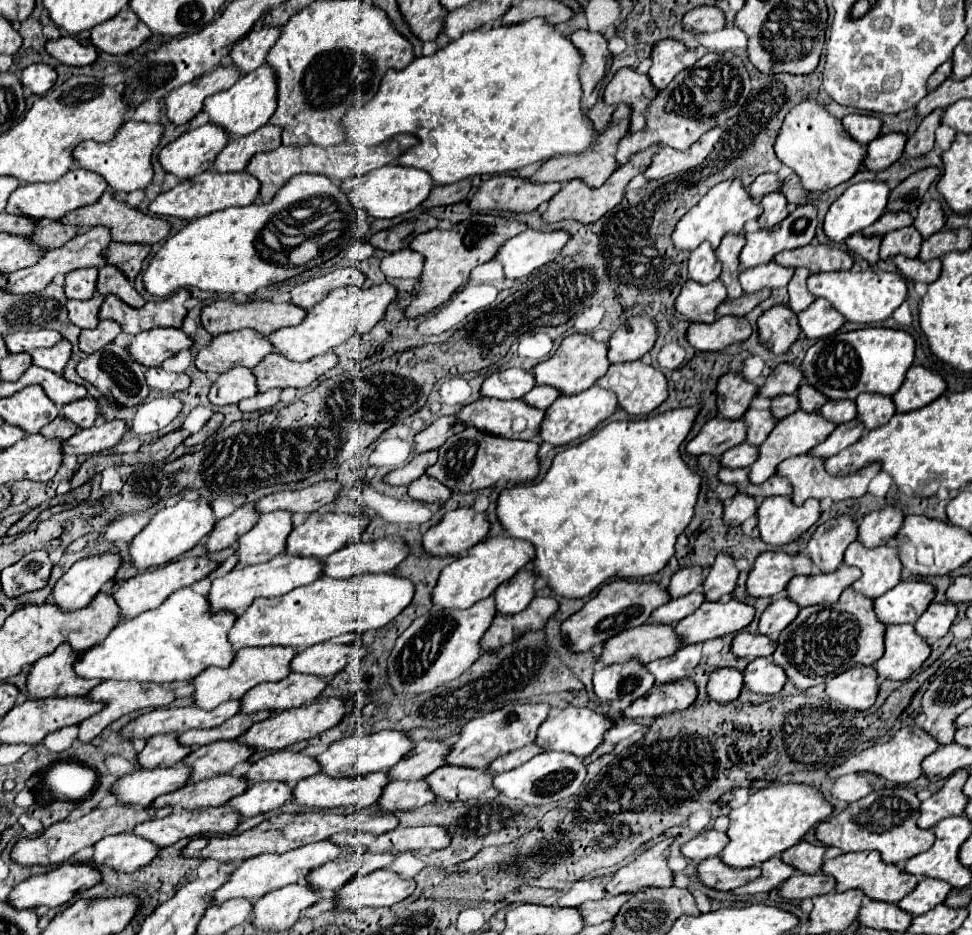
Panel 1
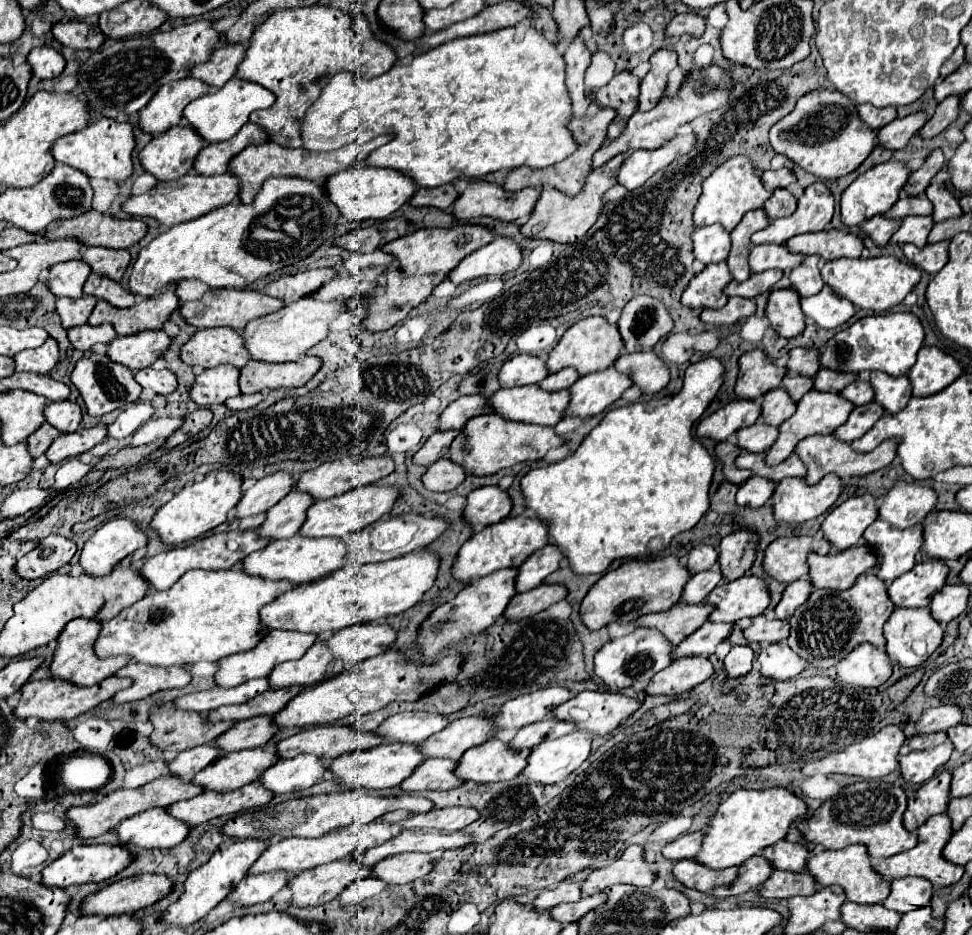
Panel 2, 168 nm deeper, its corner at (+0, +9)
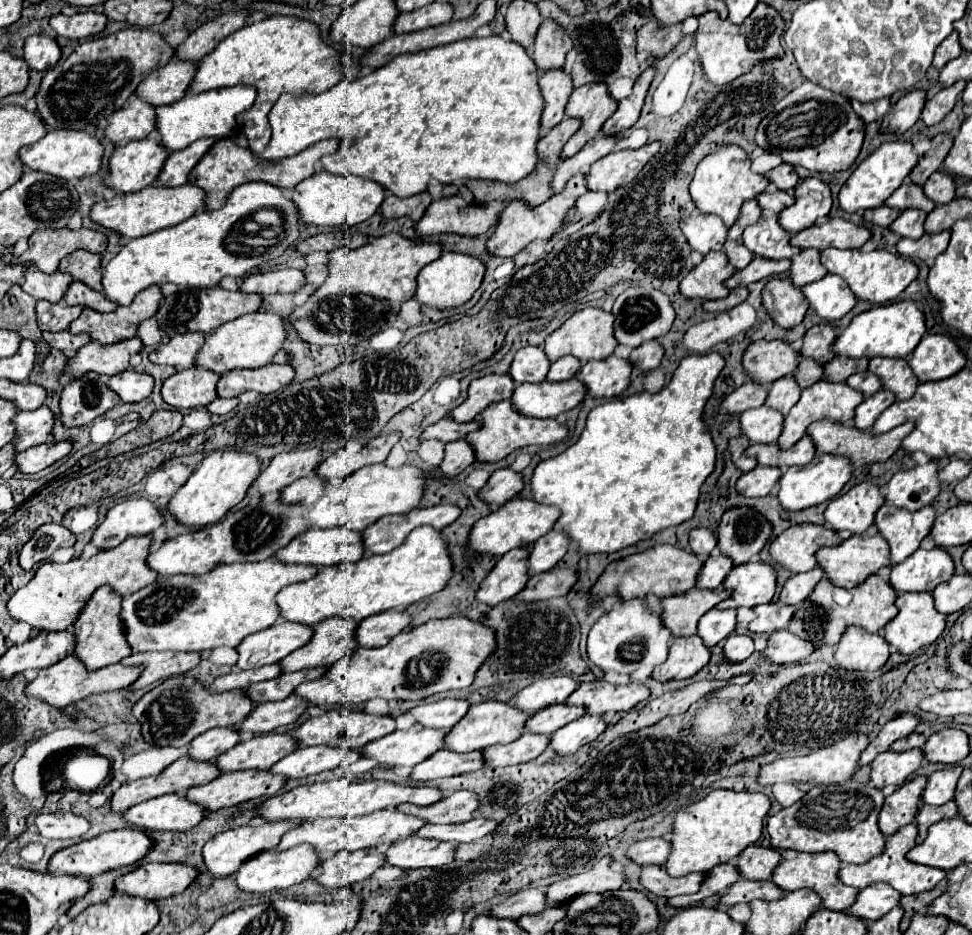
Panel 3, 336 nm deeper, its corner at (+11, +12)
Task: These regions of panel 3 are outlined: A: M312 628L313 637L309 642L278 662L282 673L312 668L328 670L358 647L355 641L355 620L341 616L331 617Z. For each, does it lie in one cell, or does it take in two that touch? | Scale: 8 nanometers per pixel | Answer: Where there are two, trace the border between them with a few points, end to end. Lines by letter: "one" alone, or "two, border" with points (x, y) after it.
A: one

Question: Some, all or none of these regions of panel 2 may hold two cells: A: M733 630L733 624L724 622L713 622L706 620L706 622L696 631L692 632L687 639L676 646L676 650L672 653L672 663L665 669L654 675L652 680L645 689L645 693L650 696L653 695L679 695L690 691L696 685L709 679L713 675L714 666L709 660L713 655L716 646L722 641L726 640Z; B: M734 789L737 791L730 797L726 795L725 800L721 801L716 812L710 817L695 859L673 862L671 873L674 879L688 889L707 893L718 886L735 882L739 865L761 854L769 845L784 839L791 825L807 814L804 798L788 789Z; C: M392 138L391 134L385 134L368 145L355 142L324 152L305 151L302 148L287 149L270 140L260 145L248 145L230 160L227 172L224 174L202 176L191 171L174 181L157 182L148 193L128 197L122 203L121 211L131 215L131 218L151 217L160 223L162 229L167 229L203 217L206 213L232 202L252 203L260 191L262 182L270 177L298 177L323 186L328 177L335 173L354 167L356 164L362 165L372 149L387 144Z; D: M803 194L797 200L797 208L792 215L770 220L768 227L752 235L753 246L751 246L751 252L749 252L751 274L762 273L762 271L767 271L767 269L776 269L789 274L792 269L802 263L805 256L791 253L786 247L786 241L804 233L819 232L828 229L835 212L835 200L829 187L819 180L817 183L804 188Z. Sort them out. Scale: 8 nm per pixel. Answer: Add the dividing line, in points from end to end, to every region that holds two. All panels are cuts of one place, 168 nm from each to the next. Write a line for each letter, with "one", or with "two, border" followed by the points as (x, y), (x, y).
A: two, border (708, 658), (697, 654), (690, 654), (686, 657), (677, 657), (672, 660)
B: two, border (692, 860), (713, 869), (723, 869), (730, 866), (737, 867)
C: two, border (227, 172), (229, 171), (238, 180), (239, 190), (236, 196), (238, 200)
D: two, border (784, 244), (782, 242), (762, 242), (753, 245)

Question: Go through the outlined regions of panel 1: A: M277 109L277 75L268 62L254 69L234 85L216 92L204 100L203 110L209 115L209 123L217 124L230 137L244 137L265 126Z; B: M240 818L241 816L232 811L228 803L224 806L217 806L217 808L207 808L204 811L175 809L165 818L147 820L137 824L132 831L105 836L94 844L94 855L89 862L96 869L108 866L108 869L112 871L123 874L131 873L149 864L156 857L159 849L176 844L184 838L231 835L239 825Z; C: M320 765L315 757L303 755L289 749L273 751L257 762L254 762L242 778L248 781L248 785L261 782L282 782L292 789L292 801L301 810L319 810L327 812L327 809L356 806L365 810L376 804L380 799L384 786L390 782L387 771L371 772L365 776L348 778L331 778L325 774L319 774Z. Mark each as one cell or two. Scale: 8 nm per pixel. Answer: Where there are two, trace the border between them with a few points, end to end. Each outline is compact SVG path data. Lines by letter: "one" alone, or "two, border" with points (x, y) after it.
A: one
B: two, border (130, 831), (143, 839), (148, 839), (158, 849)
C: two, border (318, 773), (313, 773), (308, 777), (300, 779), (293, 786), (293, 789)

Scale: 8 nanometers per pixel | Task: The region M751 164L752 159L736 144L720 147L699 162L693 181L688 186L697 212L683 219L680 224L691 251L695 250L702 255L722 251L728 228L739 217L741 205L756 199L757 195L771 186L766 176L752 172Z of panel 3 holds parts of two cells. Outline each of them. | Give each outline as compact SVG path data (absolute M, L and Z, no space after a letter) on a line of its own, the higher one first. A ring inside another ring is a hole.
M736 144L725 145L705 156L699 162L693 181L688 186L697 212L714 214L721 218L725 227L732 226L739 217L741 205L745 201L756 199L757 195L771 186L766 176L752 172L751 164L752 159Z
M695 212L682 220L681 231L691 251L705 255L711 251L722 251L728 228L719 216Z

